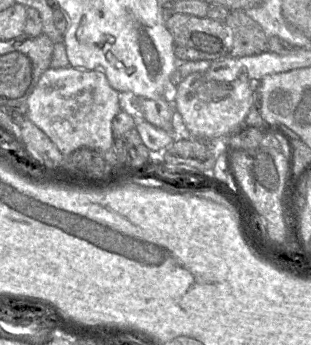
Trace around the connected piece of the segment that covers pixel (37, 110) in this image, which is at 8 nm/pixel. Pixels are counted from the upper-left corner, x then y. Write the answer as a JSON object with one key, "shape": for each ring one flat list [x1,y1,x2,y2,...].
{"shape":[[49,67,39,78,27,100,26,118,35,124,58,148,63,156,70,156,81,148,90,152,106,152,113,147,112,121,122,110,122,95,109,83,106,75,99,70]]}

